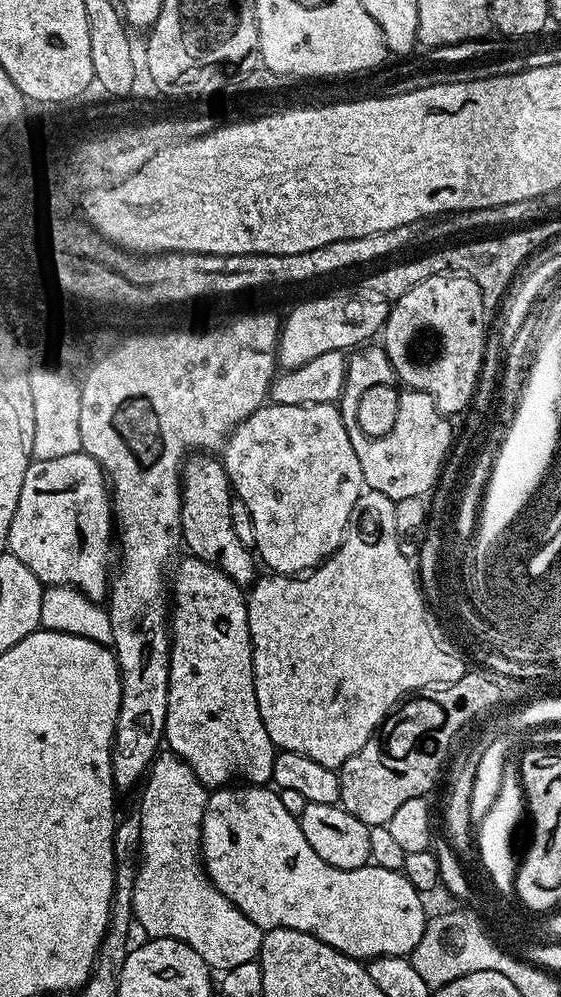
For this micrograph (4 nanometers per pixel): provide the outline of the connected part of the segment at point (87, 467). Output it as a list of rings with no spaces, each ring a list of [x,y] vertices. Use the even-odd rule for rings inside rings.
[[[78,451],[74,454],[62,454],[62,458],[46,458],[45,460],[33,459],[26,470],[26,478],[22,478],[22,494],[18,494],[18,506],[14,510],[14,518],[10,522],[8,531],[7,551],[30,570],[45,586],[63,586],[66,588],[79,588],[85,592],[91,600],[100,602],[109,595],[110,575],[108,576],[108,563],[114,560],[114,513],[112,510],[112,498],[110,495],[110,485],[106,479],[106,473],[90,454]]]

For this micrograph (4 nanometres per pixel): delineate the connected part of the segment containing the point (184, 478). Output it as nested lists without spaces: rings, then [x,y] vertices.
[[[192,454],[180,469],[180,530],[182,544],[195,559],[214,565],[231,580],[248,586],[257,579],[258,560],[252,548],[242,546],[230,518],[230,502],[234,499],[232,483],[223,463],[212,454]]]

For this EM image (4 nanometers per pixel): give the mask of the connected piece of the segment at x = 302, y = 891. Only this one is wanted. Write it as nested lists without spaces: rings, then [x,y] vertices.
[[[225,786],[217,788],[208,797],[208,805],[204,807],[204,821],[200,827],[200,851],[204,861],[204,870],[212,880],[212,885],[227,898],[231,904],[236,904],[250,922],[254,922],[258,927],[265,930],[270,928],[289,928],[290,930],[302,930],[322,942],[326,942],[334,950],[342,954],[352,956],[355,960],[367,962],[373,956],[408,956],[418,946],[418,942],[424,933],[426,915],[424,916],[424,904],[421,893],[416,891],[414,886],[410,886],[408,879],[404,877],[403,871],[382,870],[371,862],[364,864],[360,868],[335,868],[330,866],[318,854],[314,854],[314,846],[306,842],[306,834],[302,834],[302,826],[299,819],[282,806],[282,798],[279,791],[268,786]]]

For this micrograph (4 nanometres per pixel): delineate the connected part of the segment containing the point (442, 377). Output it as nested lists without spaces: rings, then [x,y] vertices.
[[[445,272],[426,278],[418,282],[418,286],[406,290],[406,294],[402,294],[402,298],[389,307],[388,320],[382,329],[382,347],[392,364],[395,379],[400,379],[405,389],[430,394],[439,412],[463,413],[471,405],[472,395],[476,393],[476,382],[484,361],[484,317],[486,311],[483,308],[482,290],[478,282],[467,274]]]

